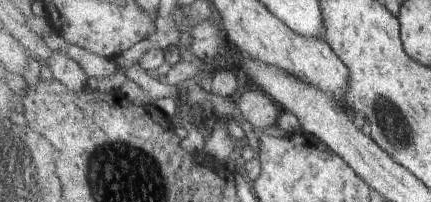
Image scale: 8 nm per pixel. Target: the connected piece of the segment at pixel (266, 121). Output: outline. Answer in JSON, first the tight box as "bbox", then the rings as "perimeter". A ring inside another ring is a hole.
{"bbox":[238,85,283,128],"perimeter":[[[248,85],[239,98],[238,109],[242,116],[255,127],[269,128],[276,124],[283,112],[269,95]]]}

